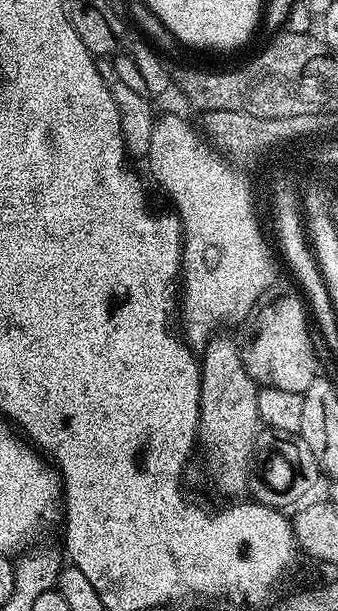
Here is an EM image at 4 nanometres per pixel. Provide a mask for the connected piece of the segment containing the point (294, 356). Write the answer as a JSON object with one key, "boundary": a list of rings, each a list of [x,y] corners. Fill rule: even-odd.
{"boundary":[[[295,296],[278,297],[275,301],[267,300],[253,314],[249,322],[251,323],[250,338],[244,343],[241,342],[240,352],[248,375],[253,381],[258,382],[259,386],[303,394],[319,376],[320,357],[314,354],[314,341],[310,338],[312,329],[308,324],[307,306],[301,296]]]}

